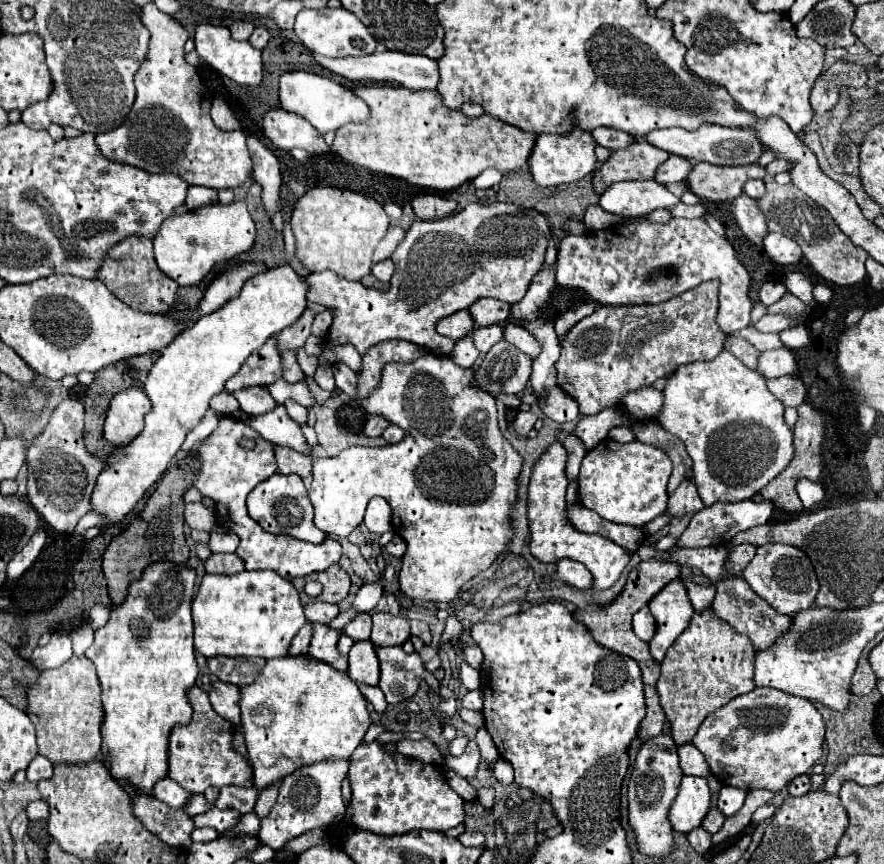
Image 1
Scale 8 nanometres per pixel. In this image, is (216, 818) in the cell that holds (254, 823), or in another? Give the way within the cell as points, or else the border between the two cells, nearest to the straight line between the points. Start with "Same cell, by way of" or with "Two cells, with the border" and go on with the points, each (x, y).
Two cells, with the border (225, 835), (227, 831), (233, 830), (235, 828), (235, 825), (238, 825), (238, 822), (240, 821), (240, 818), (243, 815)

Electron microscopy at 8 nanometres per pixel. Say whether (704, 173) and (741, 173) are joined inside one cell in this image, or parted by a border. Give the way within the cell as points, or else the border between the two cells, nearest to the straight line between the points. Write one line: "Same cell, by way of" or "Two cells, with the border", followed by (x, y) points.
Same cell, by way of (722, 177)

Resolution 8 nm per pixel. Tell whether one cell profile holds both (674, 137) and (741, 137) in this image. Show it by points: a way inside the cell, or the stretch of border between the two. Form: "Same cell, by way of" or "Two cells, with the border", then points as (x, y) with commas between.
Same cell, by way of (740, 136)

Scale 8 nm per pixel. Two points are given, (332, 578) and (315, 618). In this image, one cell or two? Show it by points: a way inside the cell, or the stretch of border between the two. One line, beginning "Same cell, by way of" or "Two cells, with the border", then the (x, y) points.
Two cells, with the border (315, 600), (338, 605)

